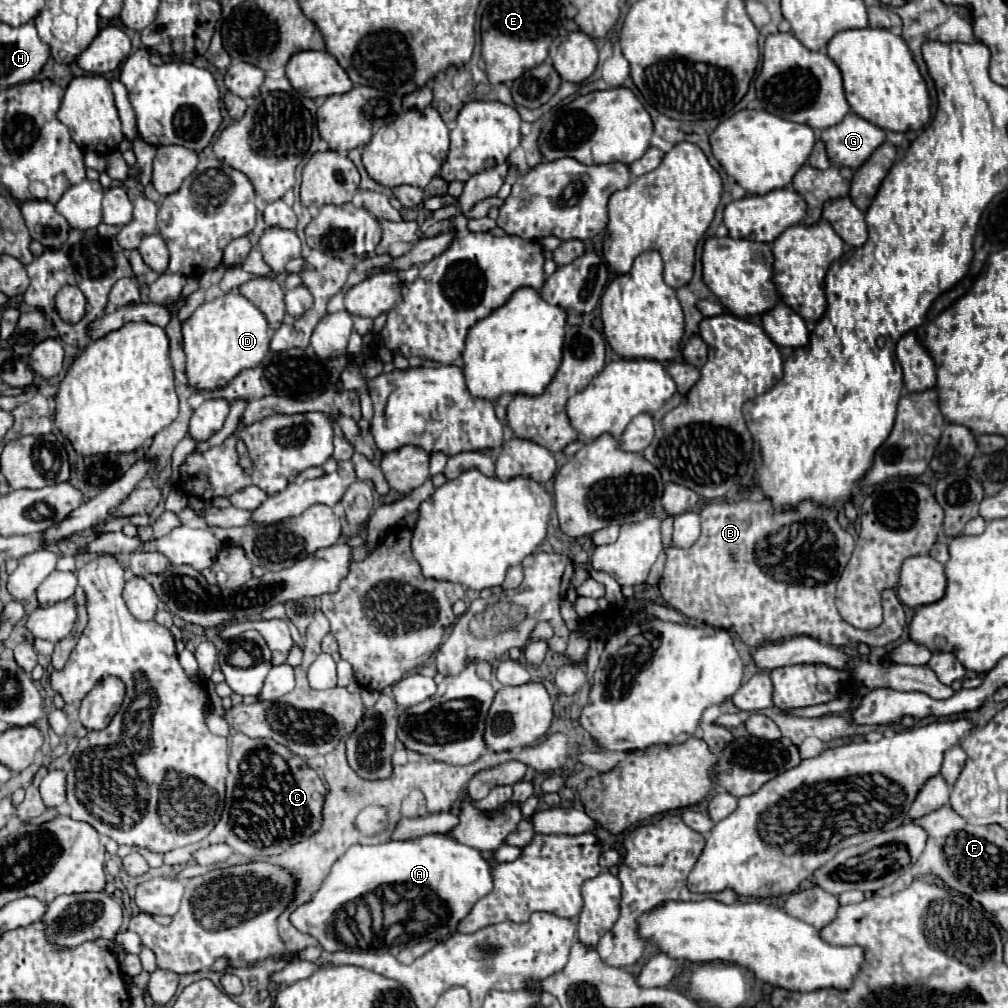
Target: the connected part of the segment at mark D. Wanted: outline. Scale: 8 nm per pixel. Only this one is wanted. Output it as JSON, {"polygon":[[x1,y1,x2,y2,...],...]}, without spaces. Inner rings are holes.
{"polygon":[[219,288,219,298,201,304,193,316,181,324,181,330,187,356,187,378,195,390,223,388,241,370,259,366,271,344,271,328,265,314,241,296,238,288,228,293]]}

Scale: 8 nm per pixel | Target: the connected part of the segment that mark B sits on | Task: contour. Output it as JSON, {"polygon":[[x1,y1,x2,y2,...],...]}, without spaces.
{"polygon":[[763,498,761,502,751,502,751,500,741,500,737,504,725,504,725,502,709,502,703,510,701,510,701,536,699,540,689,546,689,548,673,548,673,546,667,546,667,529,673,529,674,518,667,516,661,522,661,534,663,535,663,546,665,546,665,570,663,570,663,576,659,580,659,590,663,594,663,598,677,610,681,610,687,618,693,618,693,620,701,620,705,624,711,624,715,628,725,628,725,630,733,630,737,632,737,636,747,644,747,646,759,646,763,642,777,642,777,640,783,640,783,638,793,638,793,636,811,636,823,644,829,644,829,646,851,646,851,644,861,644,865,642,867,646,887,646,891,642,895,642,901,632,903,632,903,626,905,626,905,610,903,610,903,604,899,598,893,598,889,606,885,606,885,620,879,628,875,630,857,630,853,628,851,624,847,624,839,612,837,612,837,606,835,606,835,586,843,574,843,568,847,566,849,558,851,558,851,552,853,552,853,546,855,546,855,540,853,536,843,530,839,524,837,524,837,512,835,510,825,510,825,508,817,508,815,504,811,502,801,502,797,506,797,512,783,512,783,510,775,510,771,506,771,502,767,498]]}

